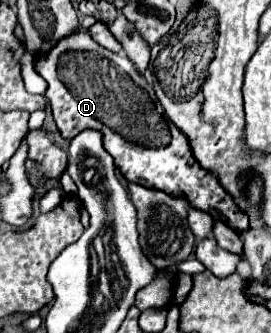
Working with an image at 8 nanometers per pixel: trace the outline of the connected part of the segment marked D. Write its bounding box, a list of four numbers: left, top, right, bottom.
[35,28,249,234]

